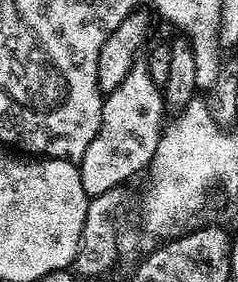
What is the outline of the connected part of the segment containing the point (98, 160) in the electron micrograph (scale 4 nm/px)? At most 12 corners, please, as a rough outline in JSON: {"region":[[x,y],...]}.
{"region":[[136,62],[79,161],[96,197],[150,167],[167,101]]}

